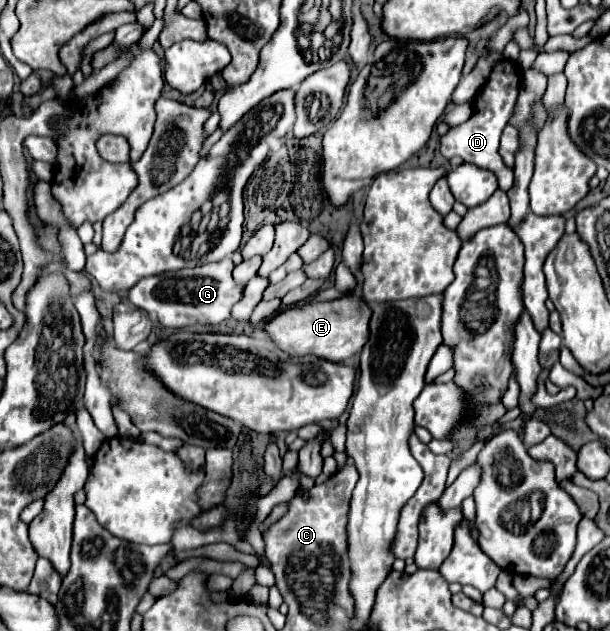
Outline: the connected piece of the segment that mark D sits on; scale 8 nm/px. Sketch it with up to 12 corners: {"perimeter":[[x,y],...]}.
{"perimeter":[[494,65],[474,97],[474,113],[440,139],[446,159],[496,173],[502,191],[514,175],[498,141],[514,115],[522,69]]}

